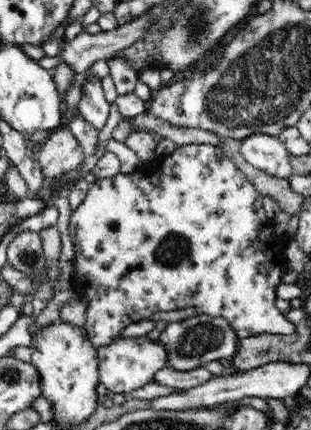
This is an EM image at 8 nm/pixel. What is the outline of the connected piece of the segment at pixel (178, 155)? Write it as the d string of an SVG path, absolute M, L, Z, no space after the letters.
M191 144L178 146L170 155L162 160L155 160L143 164L132 173L118 173L112 178L96 179L88 195L80 206L71 214L69 219L69 238L74 246L73 265L77 275L82 276L84 286L80 296L86 300L87 317L83 327L84 335L93 347L97 349L110 344L120 336L121 332L136 321L149 319L156 312L180 310L180 308L196 308L199 314L222 317L228 321L238 340L259 334L283 334L293 336L294 324L288 322L275 305L276 287L282 283L282 272L289 269L288 260L284 253L274 253L274 240L278 240L280 233L273 228L273 221L268 219L262 209L262 195L248 180L248 177L231 161L231 158L220 148L207 144Z

